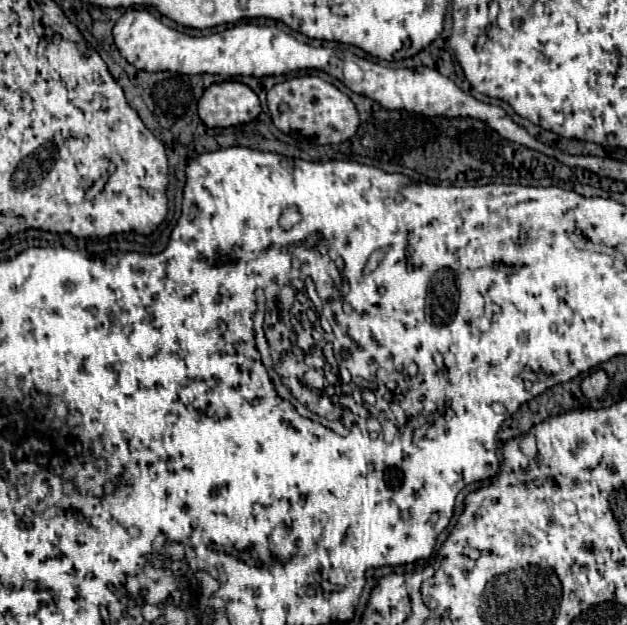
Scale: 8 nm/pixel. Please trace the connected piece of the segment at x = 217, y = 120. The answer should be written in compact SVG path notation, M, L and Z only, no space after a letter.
M241 82L209 86L199 98L199 118L211 128L229 128L253 122L261 112L257 94Z

